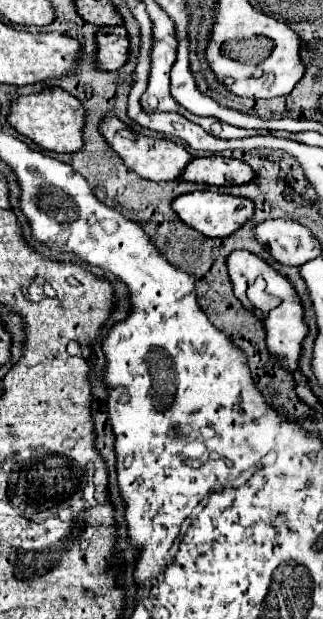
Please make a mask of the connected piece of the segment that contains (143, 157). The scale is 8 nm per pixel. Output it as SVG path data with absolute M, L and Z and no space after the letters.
M115 116L103 120L103 136L107 136L107 140L111 142L111 148L115 148L115 152L125 160L127 168L137 172L145 180L155 180L155 182L179 180L185 166L193 160L193 156L187 154L187 150L183 146L175 144L173 140L169 140L169 138L151 138L151 136L137 134L131 128L127 128L127 124L123 124Z

